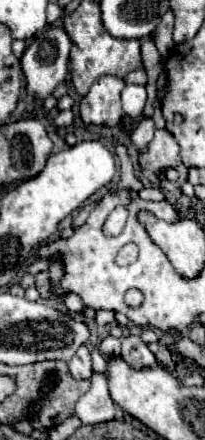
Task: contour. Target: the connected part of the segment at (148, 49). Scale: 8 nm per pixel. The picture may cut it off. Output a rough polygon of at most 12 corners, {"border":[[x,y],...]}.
{"border":[[151,39],[141,41],[147,73],[144,115],[154,113],[158,75],[164,71],[162,56]]}

